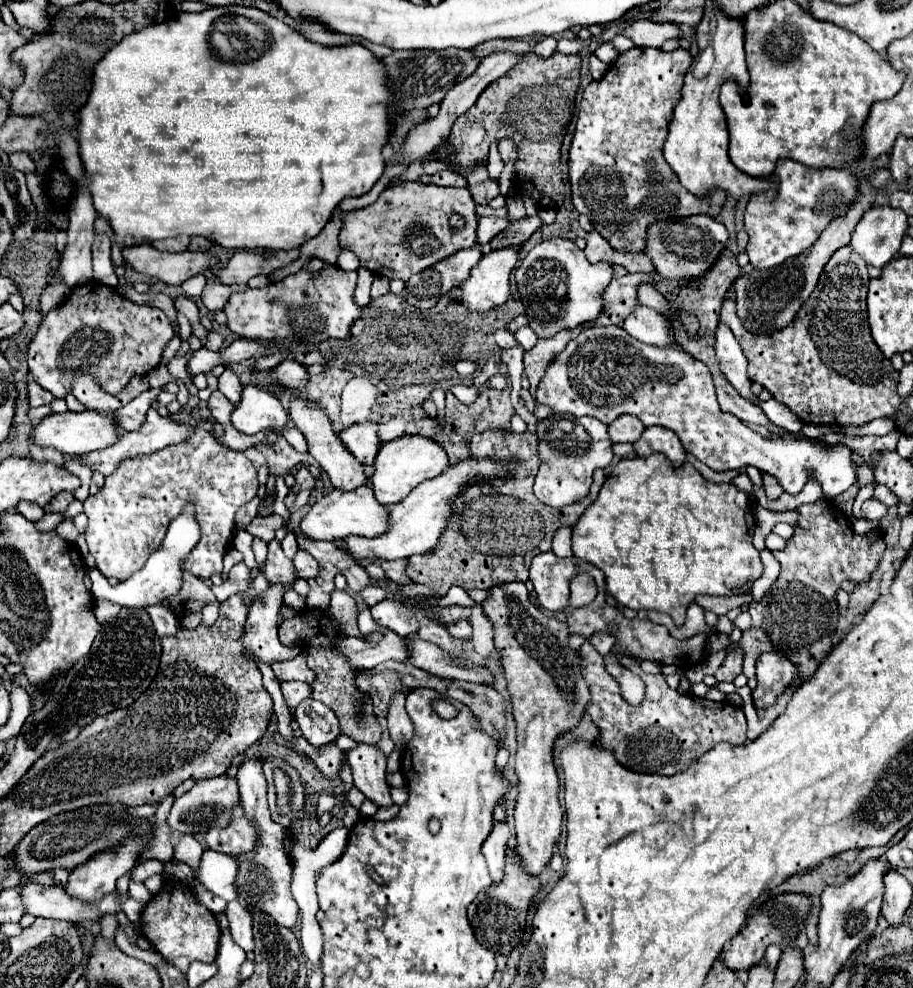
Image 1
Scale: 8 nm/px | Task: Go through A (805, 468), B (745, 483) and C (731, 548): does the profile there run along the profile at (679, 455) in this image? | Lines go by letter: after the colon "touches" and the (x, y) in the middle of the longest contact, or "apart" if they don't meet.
A: touches (673, 431)
B: apart
C: touches (661, 455)

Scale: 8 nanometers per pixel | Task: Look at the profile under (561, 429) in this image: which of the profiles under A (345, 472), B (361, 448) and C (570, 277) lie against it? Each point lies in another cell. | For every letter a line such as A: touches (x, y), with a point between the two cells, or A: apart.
A: apart
B: apart
C: apart

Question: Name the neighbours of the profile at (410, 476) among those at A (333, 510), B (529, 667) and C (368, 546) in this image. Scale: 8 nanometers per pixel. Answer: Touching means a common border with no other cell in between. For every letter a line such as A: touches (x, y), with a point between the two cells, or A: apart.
A: touches (376, 498)
B: apart
C: touches (416, 486)

